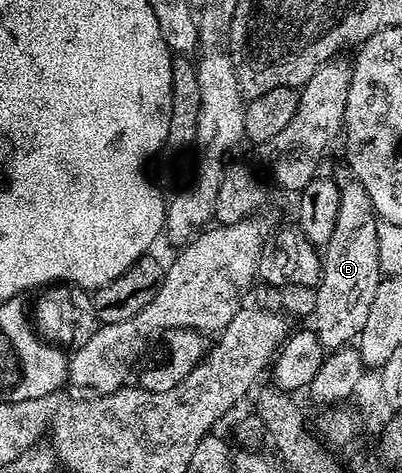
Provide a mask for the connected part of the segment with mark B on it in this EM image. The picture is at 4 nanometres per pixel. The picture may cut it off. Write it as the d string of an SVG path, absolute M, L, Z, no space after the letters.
M346 177L338 183L340 191L340 209L336 213L336 229L332 229L332 237L326 242L322 257L322 275L318 278L316 288L316 309L312 316L312 330L320 341L323 352L329 353L349 347L357 340L359 333L368 322L368 309L376 298L376 289L381 285L384 274L381 269L379 250L377 249L377 225L379 220L374 214L374 206L360 181Z

